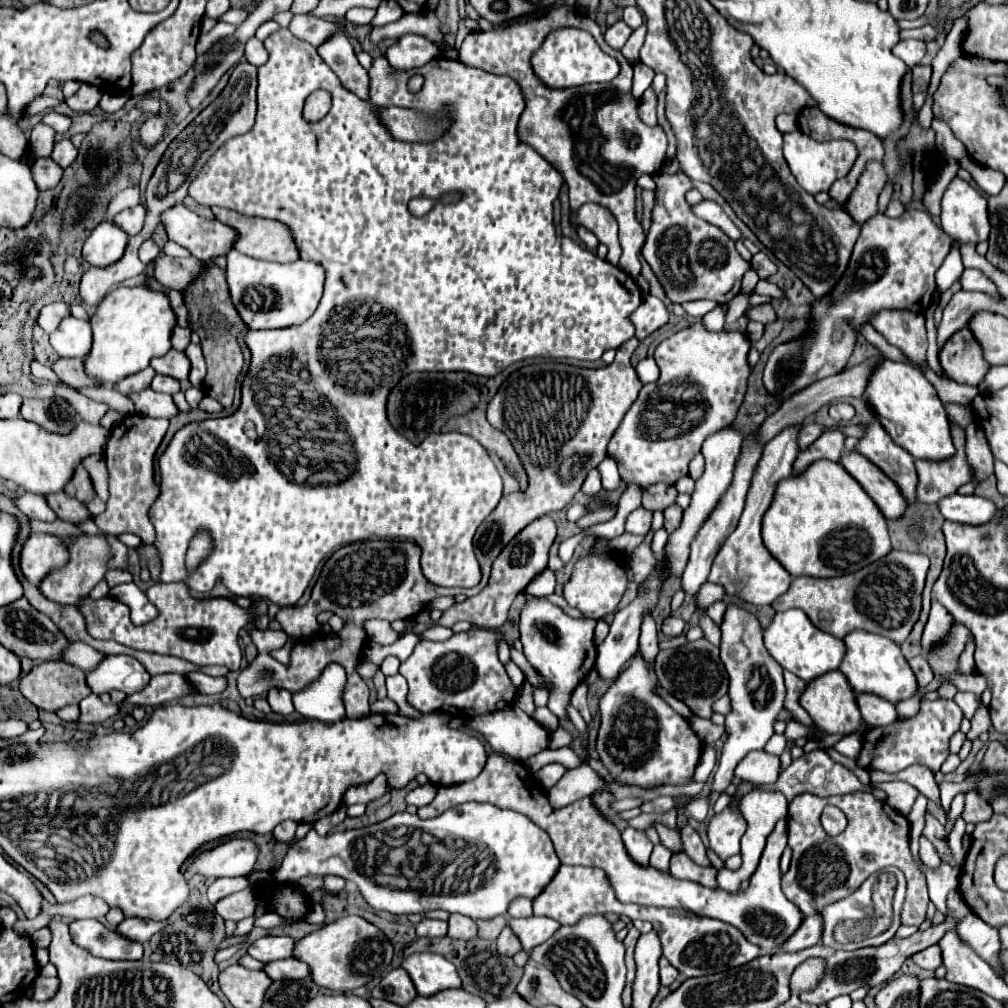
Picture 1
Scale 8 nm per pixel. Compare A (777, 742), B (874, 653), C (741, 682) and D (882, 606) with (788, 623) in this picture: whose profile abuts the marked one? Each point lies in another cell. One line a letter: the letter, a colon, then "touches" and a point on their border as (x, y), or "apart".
A: apart
B: touches (844, 655)
C: touches (769, 652)
D: touches (811, 622)

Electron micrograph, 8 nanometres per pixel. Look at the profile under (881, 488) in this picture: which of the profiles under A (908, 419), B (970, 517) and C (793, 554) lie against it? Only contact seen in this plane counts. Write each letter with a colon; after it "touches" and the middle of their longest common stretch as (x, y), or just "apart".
A: apart
B: apart
C: touches (864, 490)

